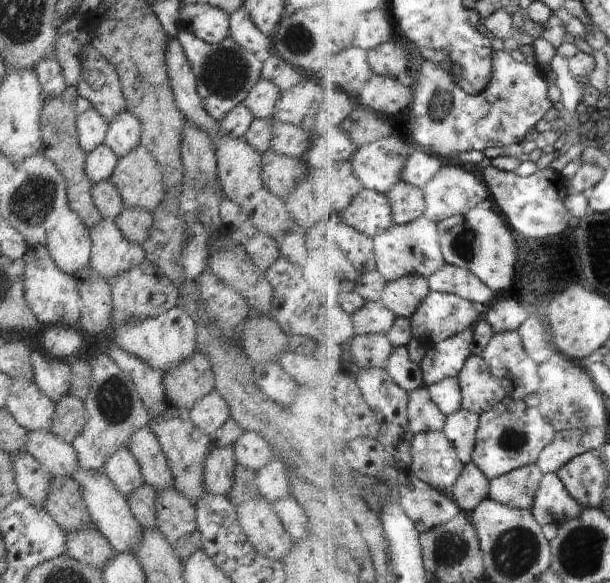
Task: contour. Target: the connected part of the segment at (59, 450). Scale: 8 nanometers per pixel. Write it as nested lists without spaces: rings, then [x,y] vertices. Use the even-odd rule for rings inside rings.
[[[27,431],[25,451],[53,477],[71,477],[79,467],[75,450],[51,432]]]

